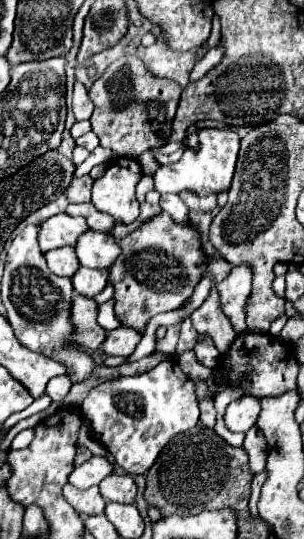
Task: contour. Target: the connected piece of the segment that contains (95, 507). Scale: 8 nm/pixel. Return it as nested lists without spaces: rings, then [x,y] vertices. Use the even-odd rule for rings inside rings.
[[[67,483],[63,487],[63,495],[71,503],[71,507],[81,515],[99,515],[105,509],[105,499],[101,497],[97,487],[89,487],[89,489],[81,491]]]

